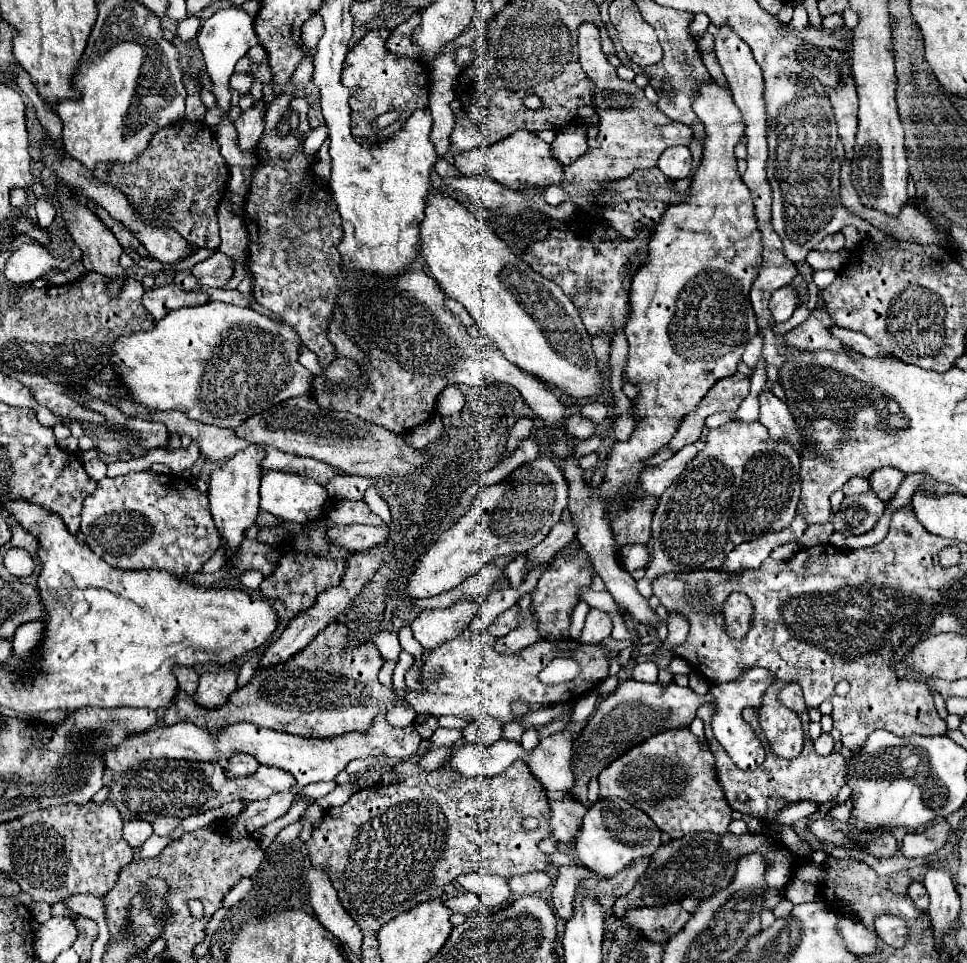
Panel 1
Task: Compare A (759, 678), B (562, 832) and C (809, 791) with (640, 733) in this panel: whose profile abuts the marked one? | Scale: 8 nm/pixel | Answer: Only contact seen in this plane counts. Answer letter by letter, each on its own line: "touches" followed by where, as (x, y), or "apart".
A: touches (710, 696)
B: touches (575, 799)
C: touches (700, 706)

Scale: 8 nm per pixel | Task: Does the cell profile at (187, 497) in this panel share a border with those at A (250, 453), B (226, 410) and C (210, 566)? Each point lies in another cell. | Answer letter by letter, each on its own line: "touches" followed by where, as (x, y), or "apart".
A: touches (211, 514)
B: apart
C: touches (213, 554)

